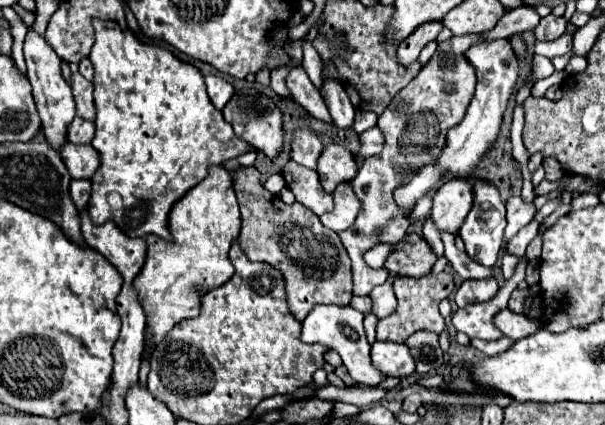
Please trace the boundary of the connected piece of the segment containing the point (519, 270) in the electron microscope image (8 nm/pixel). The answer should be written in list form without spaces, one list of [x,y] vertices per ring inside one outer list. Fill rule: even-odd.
[[[520,257],[518,265],[516,265],[516,273],[510,281],[504,281],[504,285],[500,287],[500,291],[496,293],[496,297],[492,297],[492,301],[486,301],[486,303],[472,303],[468,307],[462,307],[458,311],[452,313],[452,325],[456,327],[456,331],[462,331],[466,333],[470,339],[478,337],[478,339],[488,339],[488,341],[494,341],[494,339],[500,339],[504,337],[492,323],[492,317],[504,309],[508,305],[508,299],[510,299],[510,293],[518,287],[518,283],[524,279],[526,275],[526,265],[528,265],[528,259],[526,257]]]

